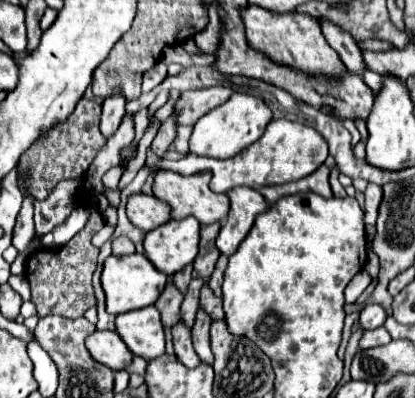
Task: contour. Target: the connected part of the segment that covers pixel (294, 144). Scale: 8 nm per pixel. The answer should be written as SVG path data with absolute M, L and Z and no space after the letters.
M272 119L264 131L264 135L254 141L252 145L248 145L244 151L240 151L238 155L234 155L232 159L212 159L212 157L198 157L188 153L186 157L182 157L180 161L162 161L162 167L172 169L176 173L182 175L192 175L192 173L200 173L200 171L210 171L212 173L212 191L216 193L226 193L234 187L252 187L252 189L260 189L264 185L282 185L282 183L290 183L290 181L298 181L310 173L314 173L328 157L328 145L324 141L324 137L300 123L300 121L288 121L288 119Z

